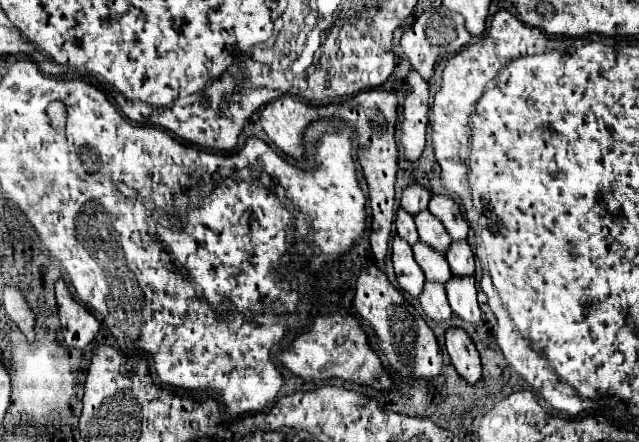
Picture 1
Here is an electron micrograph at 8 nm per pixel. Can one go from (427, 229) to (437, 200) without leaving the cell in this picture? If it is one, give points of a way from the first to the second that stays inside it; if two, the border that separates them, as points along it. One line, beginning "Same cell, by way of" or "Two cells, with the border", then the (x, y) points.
Two cells, with the border (428, 208), (431, 211), (431, 214), (434, 214), (435, 218), (438, 218), (443, 223), (443, 226), (446, 227), (447, 234), (450, 234), (451, 242)

